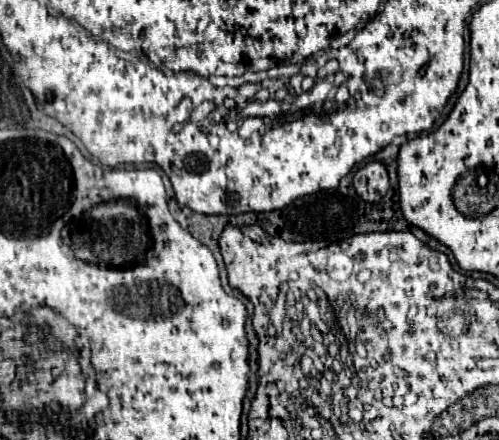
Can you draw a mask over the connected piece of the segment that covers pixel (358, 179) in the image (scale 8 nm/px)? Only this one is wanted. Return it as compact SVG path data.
M370 161L364 167L360 167L354 173L354 189L364 201L376 203L388 191L386 167L378 161Z

